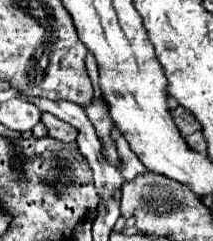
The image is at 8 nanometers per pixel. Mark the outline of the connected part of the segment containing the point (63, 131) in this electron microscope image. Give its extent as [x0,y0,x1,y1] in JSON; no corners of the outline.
[42,114,76,142]

